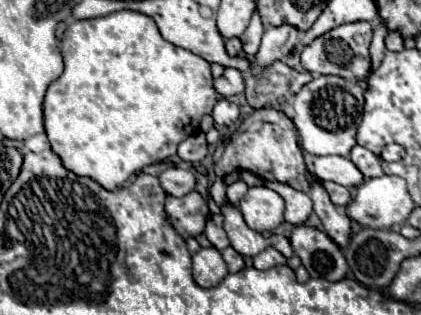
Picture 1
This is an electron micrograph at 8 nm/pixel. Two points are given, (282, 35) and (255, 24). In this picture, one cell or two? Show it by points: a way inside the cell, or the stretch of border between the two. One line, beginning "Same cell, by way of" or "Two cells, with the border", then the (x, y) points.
Two cells, with the border (255, 56), (256, 53), (258, 53), (259, 51), (265, 28)

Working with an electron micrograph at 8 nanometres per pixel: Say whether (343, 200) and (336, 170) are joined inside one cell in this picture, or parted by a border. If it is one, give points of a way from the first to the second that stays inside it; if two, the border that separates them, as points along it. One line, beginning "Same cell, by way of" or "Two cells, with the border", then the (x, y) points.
Two cells, with the border (323, 181), (333, 181), (334, 183), (338, 183), (338, 185), (343, 185), (344, 187), (347, 187), (352, 190)

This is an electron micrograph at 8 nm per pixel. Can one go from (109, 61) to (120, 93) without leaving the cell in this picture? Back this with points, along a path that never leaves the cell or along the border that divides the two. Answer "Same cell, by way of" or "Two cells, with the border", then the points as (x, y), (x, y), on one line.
Same cell, by way of (117, 78)

